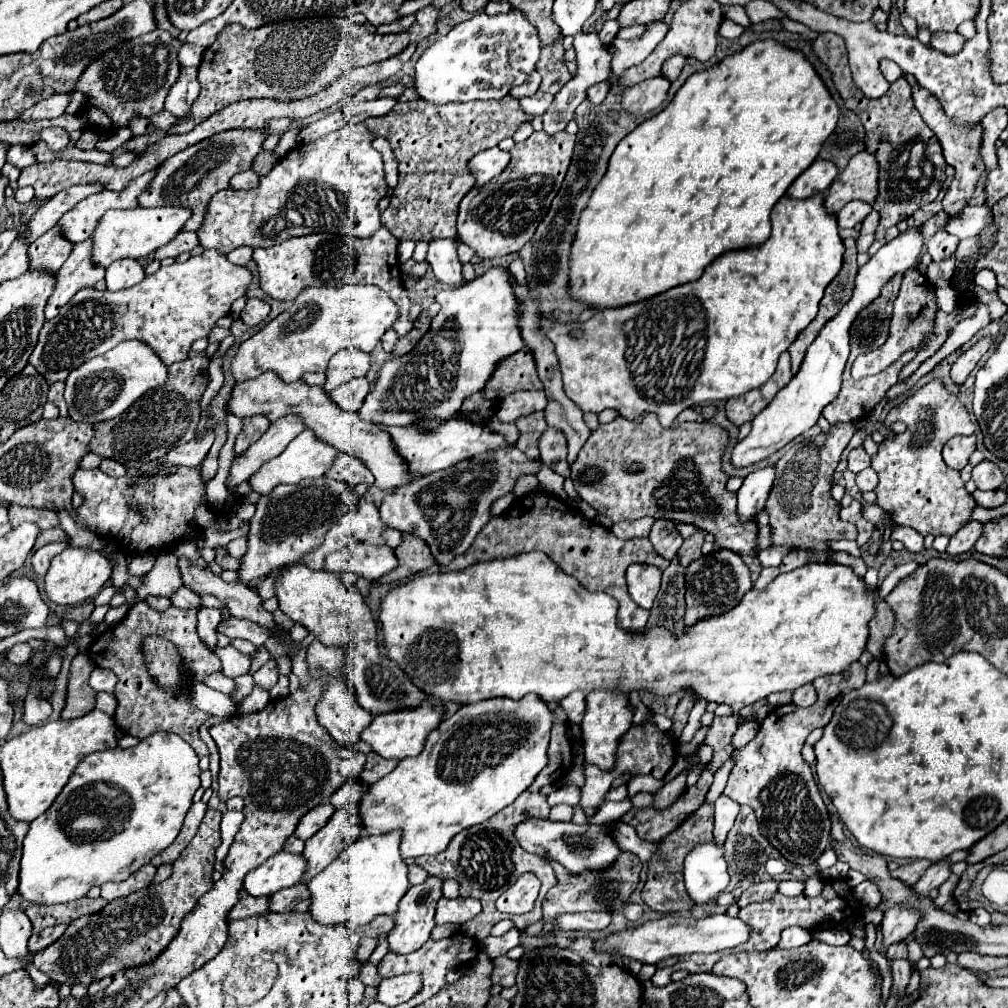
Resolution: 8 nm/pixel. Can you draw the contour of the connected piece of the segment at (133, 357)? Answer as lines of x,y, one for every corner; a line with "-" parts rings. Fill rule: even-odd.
142,340
120,342
110,352
88,360
66,380
66,404
70,418
76,422
104,422
126,412
144,392
162,386
168,380
168,366

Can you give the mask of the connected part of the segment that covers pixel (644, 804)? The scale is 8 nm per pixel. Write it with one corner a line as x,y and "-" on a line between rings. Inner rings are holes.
638,792
630,800
632,800
634,808
650,808
650,806
654,806
654,796
648,794
648,792

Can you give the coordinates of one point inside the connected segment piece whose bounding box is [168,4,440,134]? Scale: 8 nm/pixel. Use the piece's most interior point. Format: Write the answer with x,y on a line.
288,60

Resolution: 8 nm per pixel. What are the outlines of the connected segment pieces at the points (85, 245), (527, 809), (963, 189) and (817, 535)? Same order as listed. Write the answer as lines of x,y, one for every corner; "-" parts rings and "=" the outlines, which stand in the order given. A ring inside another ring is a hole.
92,238
82,240
74,246
66,264
58,272
58,282
54,294
46,304
46,320
54,318
58,310
84,286
94,286
104,278
104,268
92,264
=
522,792
522,796
518,796
514,800
514,804
510,804
508,808
500,810
496,816
492,816
486,824
476,824
460,834
456,834
452,838
452,844
448,844
448,848
436,856
418,856
416,864
420,864
422,868
428,870
428,874
432,876
442,876
442,878
452,878
460,884
460,896
472,896
478,898
482,902
482,912
476,916
476,920
468,920
462,926
462,932
478,942
482,942
484,938
490,936
492,926
502,920
502,918
510,918
518,930
524,930
528,924
536,922
542,918
542,900
546,896
546,892
556,884
556,876
552,866
534,854
524,852
524,848
516,842
514,838
514,828
516,824
520,824
522,820
526,820
528,816
538,814
538,798
544,798
544,818
548,818
550,806
546,800
544,792
-
524,872
534,872
540,882
542,882
542,890
539,891
532,912
524,914
524,916
510,916
510,914
502,914
496,910
494,902
498,900
498,896
504,892
504,884
506,882
516,882
516,878
=
918,84
912,88
914,92
914,104
920,112
920,116
924,118
924,122
934,130
934,134
938,136
940,144
942,144
942,150
944,150
944,158
950,166
956,168
956,174
954,174
954,180
942,200
942,206
944,206
944,212
948,218
956,218
962,214
962,210
968,206
968,200
972,198
974,194
974,188
984,172
984,164
978,156
978,150
980,150
980,138
982,138
982,128
976,126
976,128
964,128
964,126
956,126
948,120
948,116
944,114
940,102
936,100
936,96
932,96
928,90
920,88
=
832,424
828,432
820,432
818,436
812,436
812,438
806,438
806,440
800,440
794,444
794,448
790,448
778,462
776,462
776,480
774,480
774,486
772,486
772,492
768,496
768,502
766,502
766,512
770,514
770,526
772,526
772,532
774,532
774,544
780,546
780,544
788,544
788,546
794,546
794,548
806,548
806,550
814,550
814,556
812,556
812,562
828,562
826,554
828,554
828,542
830,540
856,540
858,532
856,532
856,526
854,524
848,524
844,520
840,520
838,512
840,512
840,506
838,502
830,496
830,484
832,484
832,474
834,474
834,468
838,466
840,462
840,454
842,450
848,446
852,434
856,432
856,424

